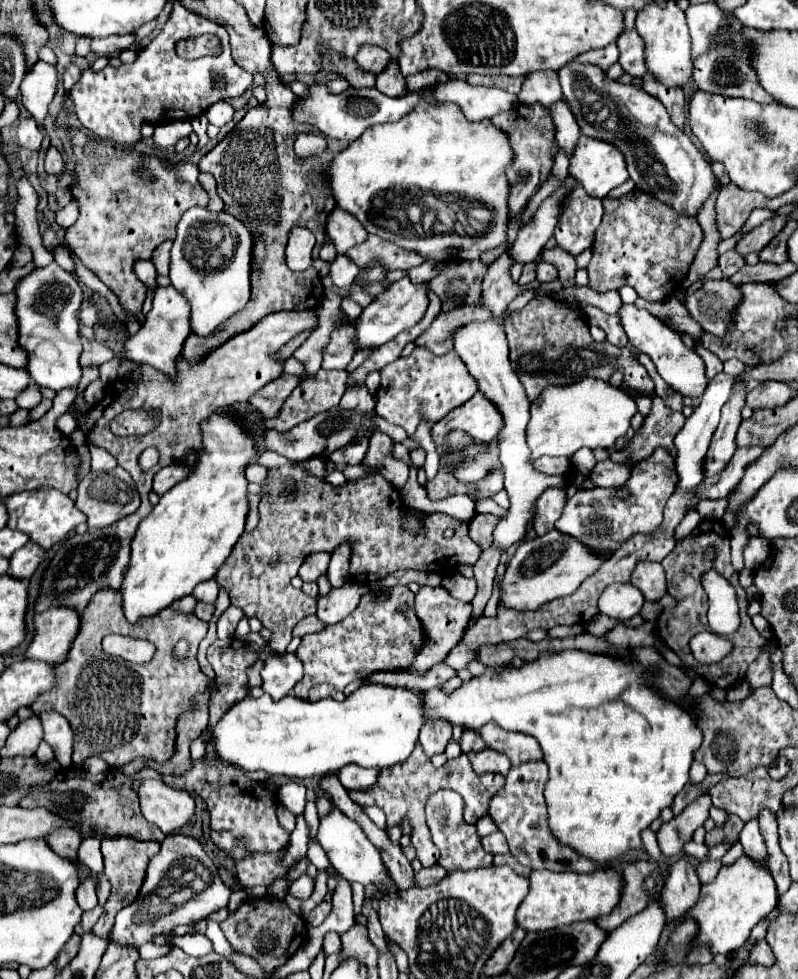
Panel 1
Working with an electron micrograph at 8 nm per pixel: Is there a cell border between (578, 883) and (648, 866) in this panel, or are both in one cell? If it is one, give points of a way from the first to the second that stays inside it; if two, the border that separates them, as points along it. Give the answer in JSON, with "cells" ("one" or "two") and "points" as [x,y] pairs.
{"cells":"two","points":[[595,921],[601,916],[611,914],[619,903],[621,890],[623,889],[620,868]]}

